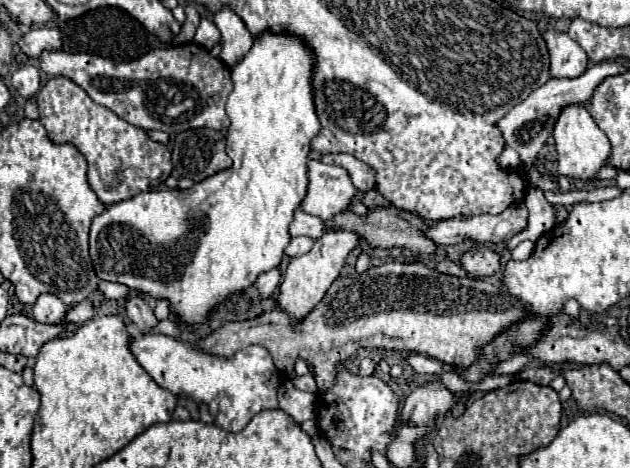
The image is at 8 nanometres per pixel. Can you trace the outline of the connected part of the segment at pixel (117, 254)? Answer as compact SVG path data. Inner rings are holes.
M265 30L255 36L251 50L231 68L231 80L233 80L233 90L227 100L227 116L231 120L231 126L227 130L227 154L233 160L233 166L229 170L221 170L213 176L209 176L203 182L197 182L189 190L159 190L159 192L141 192L129 200L111 204L103 214L95 216L91 222L91 232L89 232L89 256L93 260L93 268L99 280L109 280L109 282L119 282L129 288L135 288L143 294L155 296L155 298L167 298L171 302L171 312L177 314L183 322L187 324L199 324L207 318L207 312L211 306L217 302L227 300L231 292L241 292L253 286L255 278L261 272L273 270L281 264L283 250L289 244L289 224L293 220L293 212L299 208L301 200L307 194L307 158L311 152L311 140L319 134L321 122L315 114L313 106L313 50L309 50L309 44L303 38L297 38L295 34L289 32L271 32Z

